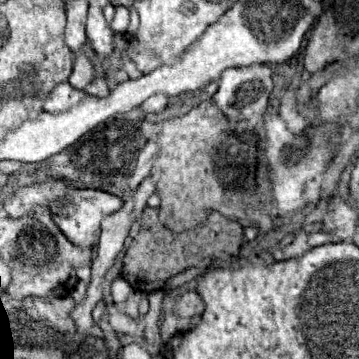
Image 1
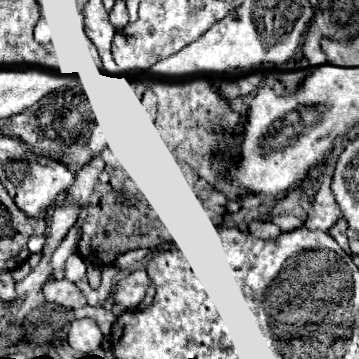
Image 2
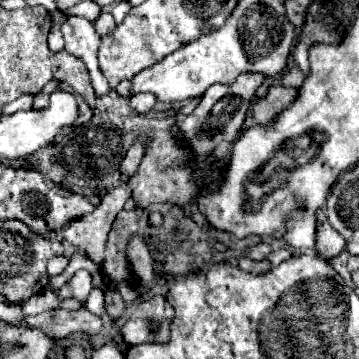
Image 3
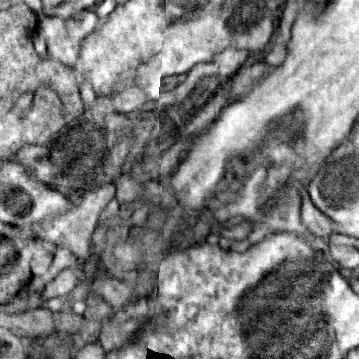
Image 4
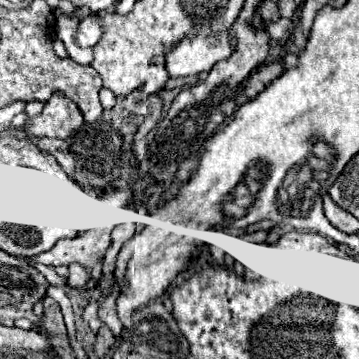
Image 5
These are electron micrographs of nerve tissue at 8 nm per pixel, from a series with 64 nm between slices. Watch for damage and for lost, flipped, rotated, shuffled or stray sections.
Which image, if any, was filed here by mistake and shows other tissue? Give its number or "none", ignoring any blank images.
none

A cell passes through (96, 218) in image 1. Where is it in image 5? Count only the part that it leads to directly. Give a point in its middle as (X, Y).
(20, 229)

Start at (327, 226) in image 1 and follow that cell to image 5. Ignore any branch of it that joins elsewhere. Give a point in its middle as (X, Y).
(347, 224)

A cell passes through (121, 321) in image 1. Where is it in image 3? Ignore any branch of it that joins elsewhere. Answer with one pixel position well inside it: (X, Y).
(56, 324)

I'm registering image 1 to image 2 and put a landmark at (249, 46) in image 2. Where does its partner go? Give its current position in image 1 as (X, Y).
(247, 48)

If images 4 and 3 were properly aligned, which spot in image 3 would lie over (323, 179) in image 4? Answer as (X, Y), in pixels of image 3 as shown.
(340, 201)

